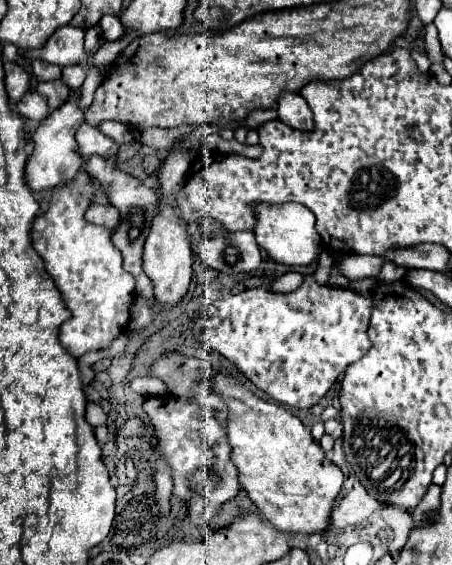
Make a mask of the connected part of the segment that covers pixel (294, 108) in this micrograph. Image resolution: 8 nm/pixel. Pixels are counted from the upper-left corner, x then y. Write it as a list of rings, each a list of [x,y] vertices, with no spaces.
[[[299,93],[283,95],[283,99],[279,99],[279,103],[277,103],[277,113],[279,113],[279,119],[293,129],[307,133],[315,127],[313,113],[311,113],[307,101]]]

